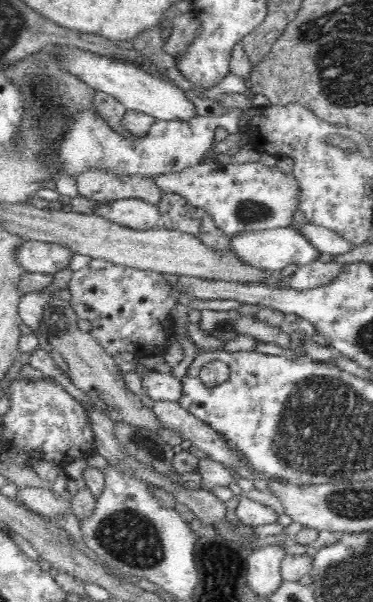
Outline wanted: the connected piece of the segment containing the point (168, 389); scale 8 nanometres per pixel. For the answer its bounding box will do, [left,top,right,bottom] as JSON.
[143,371,184,401]

